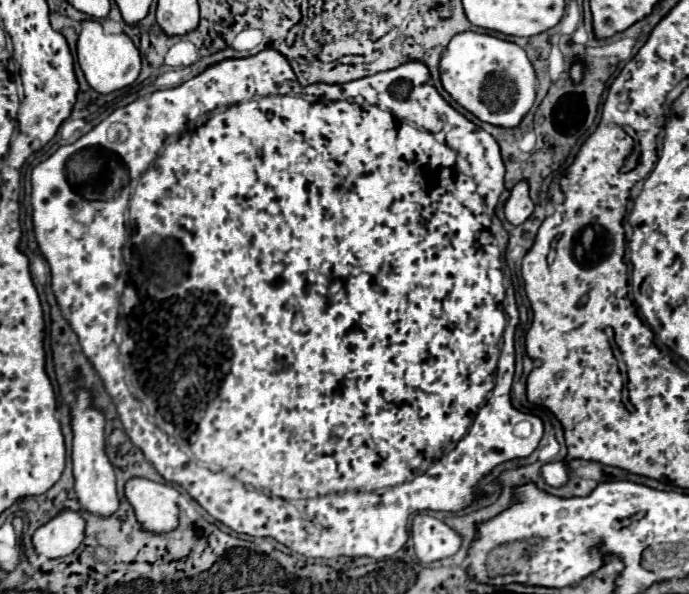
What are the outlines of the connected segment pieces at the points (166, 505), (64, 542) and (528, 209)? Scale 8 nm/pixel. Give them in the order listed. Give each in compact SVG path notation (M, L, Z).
M130 478L126 482L124 494L144 530L170 532L178 526L178 490L174 486L148 478Z
M64 508L44 526L40 526L34 536L34 548L46 558L62 558L72 554L86 536L86 520L80 512Z
M520 180L512 188L510 198L506 200L506 206L504 206L504 214L506 214L508 222L522 224L534 212L534 202L532 202L532 198L530 198L528 192L530 192L530 186L528 186L526 180Z

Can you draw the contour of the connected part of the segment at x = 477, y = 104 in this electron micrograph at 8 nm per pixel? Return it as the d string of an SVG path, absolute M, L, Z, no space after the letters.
M460 32L452 36L440 58L440 80L444 90L482 122L502 128L514 128L532 108L536 92L536 74L526 52L510 42L490 34Z

